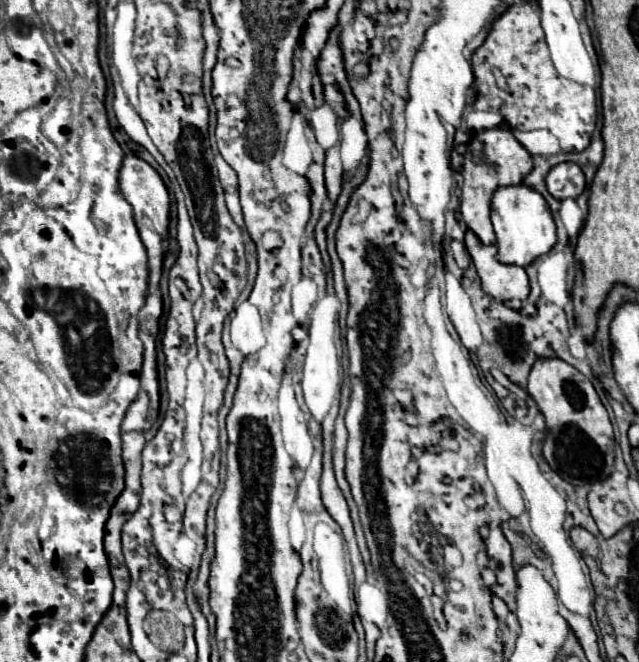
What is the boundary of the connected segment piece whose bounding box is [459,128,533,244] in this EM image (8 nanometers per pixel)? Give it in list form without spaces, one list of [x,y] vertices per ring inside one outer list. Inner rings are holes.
[[[493,128],[475,134],[463,154],[463,196],[461,196],[461,218],[469,230],[477,234],[481,244],[495,244],[493,226],[489,220],[491,196],[499,186],[515,186],[521,184],[523,178],[533,170],[531,154],[515,140],[515,136],[507,128]]]

